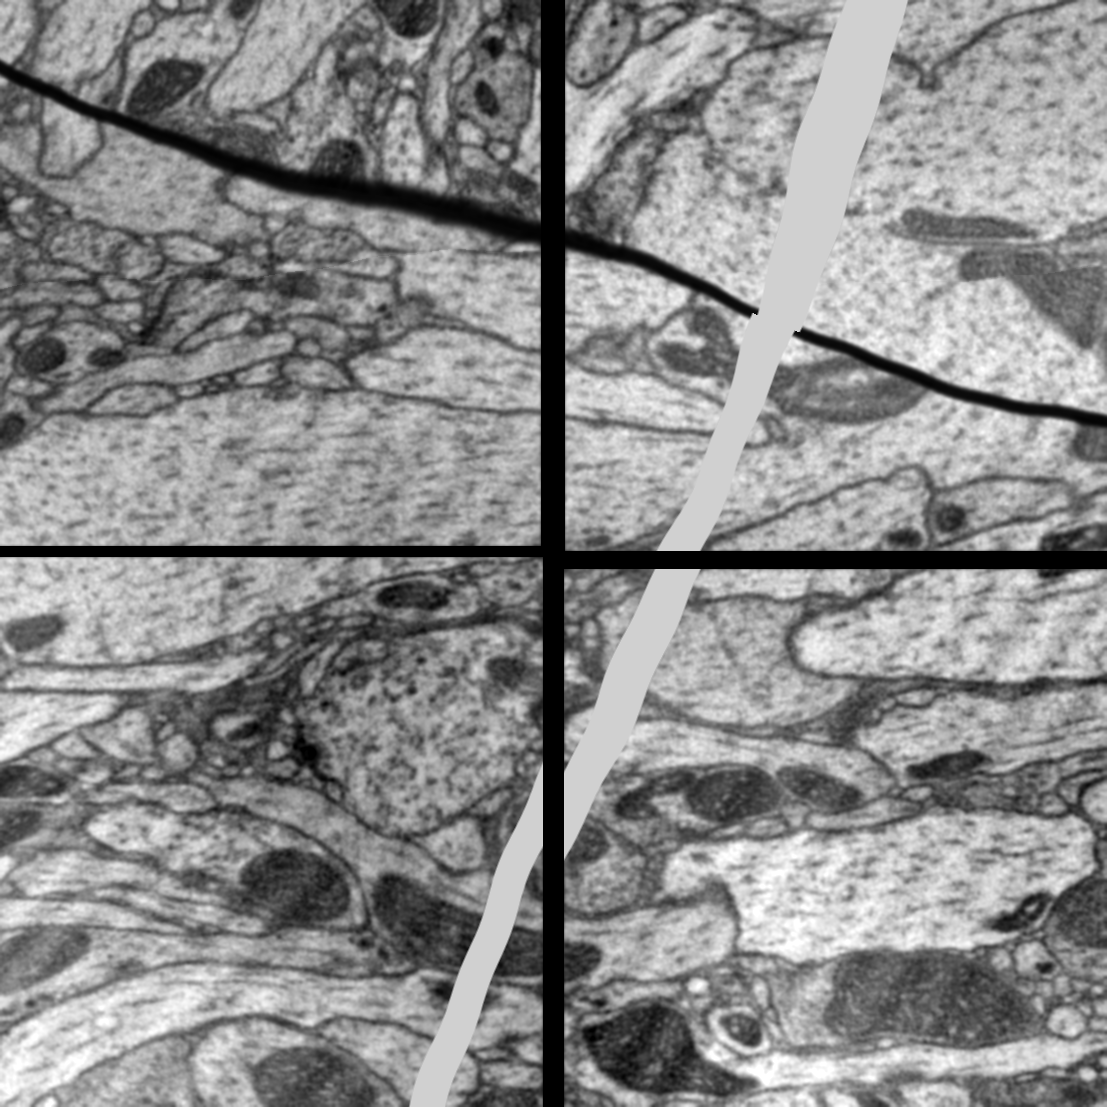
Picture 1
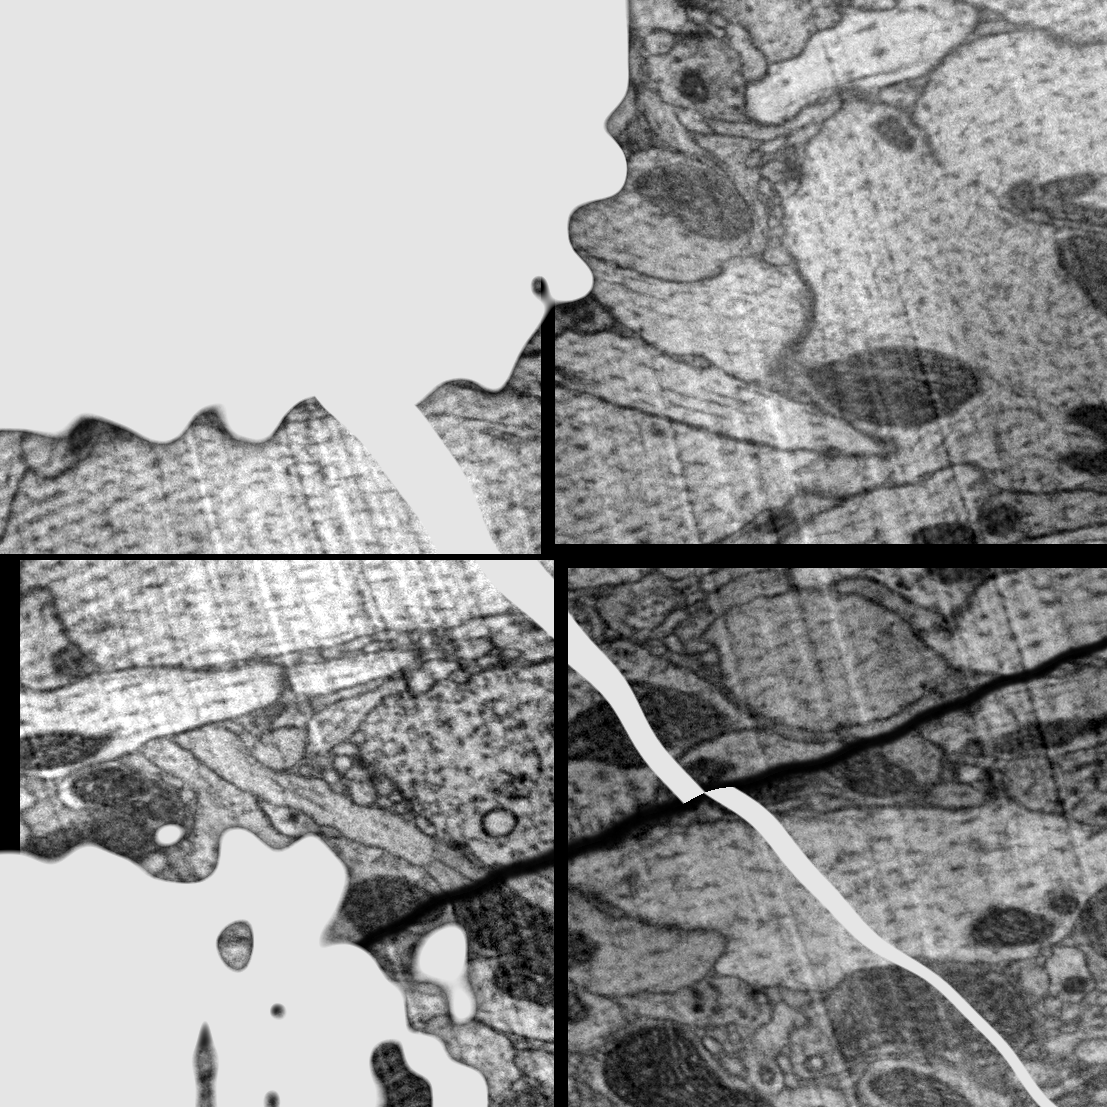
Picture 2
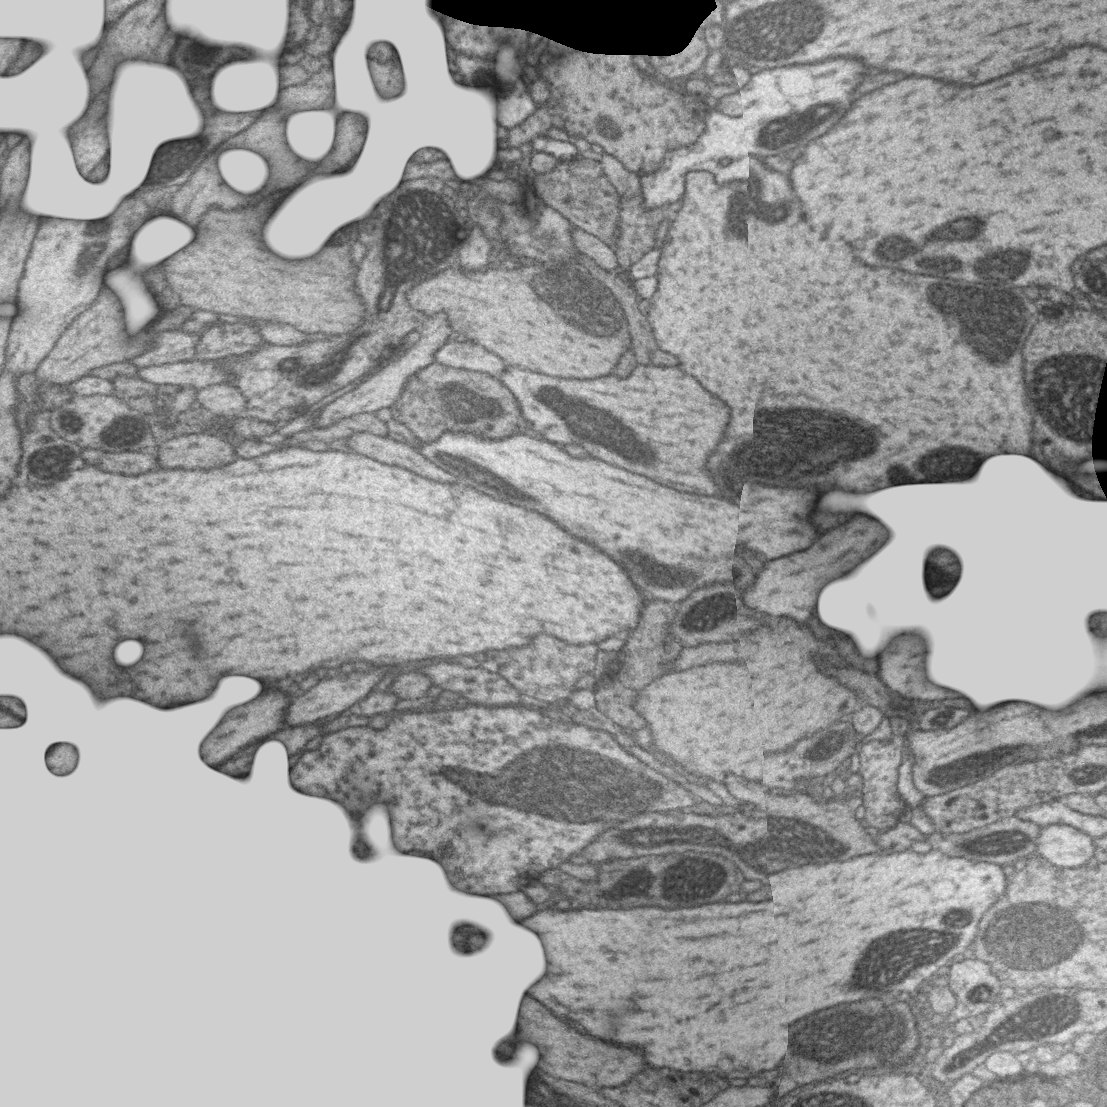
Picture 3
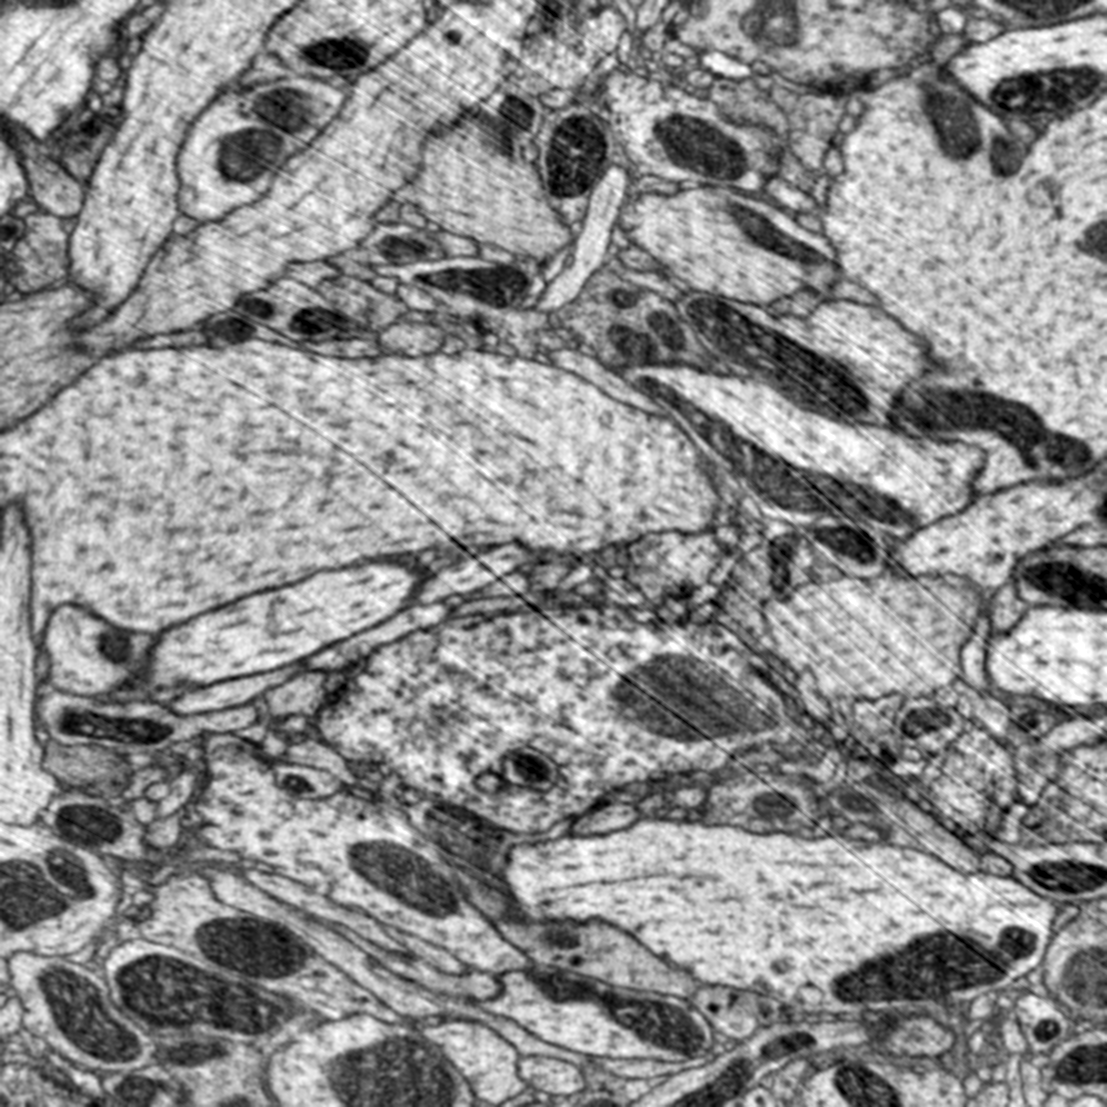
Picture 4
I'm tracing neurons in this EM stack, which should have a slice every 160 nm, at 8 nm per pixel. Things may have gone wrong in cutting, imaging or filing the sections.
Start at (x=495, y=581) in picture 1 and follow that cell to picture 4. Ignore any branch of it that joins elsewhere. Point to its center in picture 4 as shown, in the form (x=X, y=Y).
(x=677, y=563)

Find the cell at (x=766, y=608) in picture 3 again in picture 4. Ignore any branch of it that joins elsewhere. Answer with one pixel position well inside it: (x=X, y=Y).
(x=985, y=541)

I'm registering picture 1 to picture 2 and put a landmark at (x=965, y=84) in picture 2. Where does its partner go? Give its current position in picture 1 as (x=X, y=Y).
(x=788, y=85)

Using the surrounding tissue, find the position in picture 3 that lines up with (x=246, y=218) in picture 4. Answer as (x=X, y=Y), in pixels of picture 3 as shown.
(x=71, y=340)

